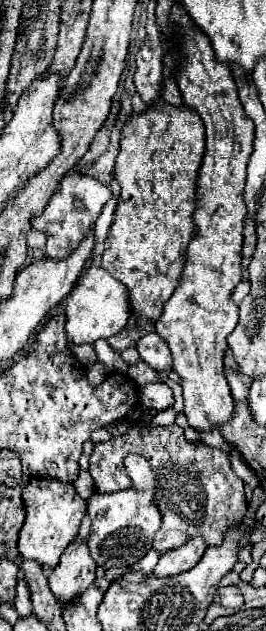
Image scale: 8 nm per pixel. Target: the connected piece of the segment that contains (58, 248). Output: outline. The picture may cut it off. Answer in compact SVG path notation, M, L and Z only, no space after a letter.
M70 172L60 182L60 192L56 192L44 212L38 218L32 218L32 228L46 234L46 256L52 260L64 260L70 256L76 246L82 242L82 238L92 232L96 218L100 216L104 204L112 198L112 190L104 184L100 184L92 176L84 176L78 172Z

